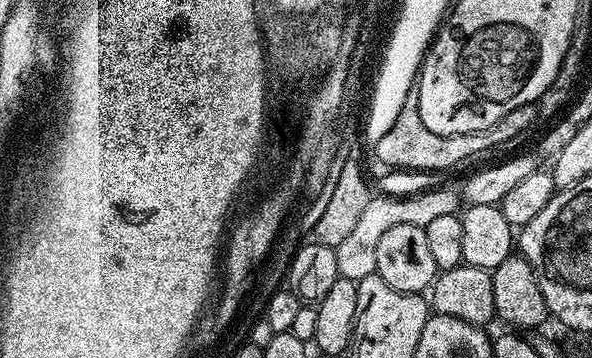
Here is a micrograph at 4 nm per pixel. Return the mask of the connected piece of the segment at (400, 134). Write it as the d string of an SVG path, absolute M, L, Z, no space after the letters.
M408 95L401 107L401 112L393 122L393 127L381 135L381 139L373 148L373 154L383 165L391 169L424 169L427 173L439 173L442 169L451 169L494 145L503 145L514 137L519 137L537 118L537 109L534 104L522 105L513 111L509 111L497 123L485 127L481 131L469 131L468 133L454 133L453 135L437 135L425 127L421 120L419 110L419 98L415 95Z

